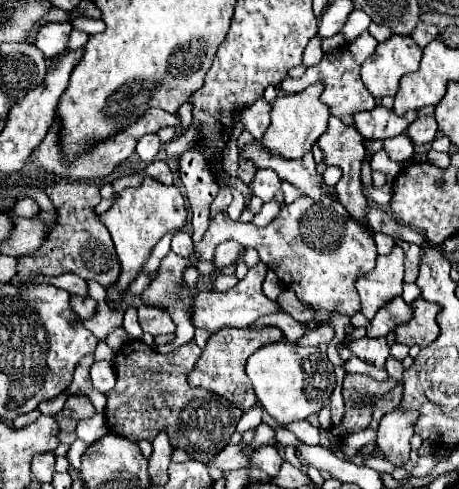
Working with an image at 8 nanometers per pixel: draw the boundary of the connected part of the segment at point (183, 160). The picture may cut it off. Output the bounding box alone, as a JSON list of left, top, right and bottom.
[178,149,218,243]

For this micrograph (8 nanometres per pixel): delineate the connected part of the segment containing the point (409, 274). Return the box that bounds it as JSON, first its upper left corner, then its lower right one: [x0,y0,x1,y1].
[404,255,418,283]

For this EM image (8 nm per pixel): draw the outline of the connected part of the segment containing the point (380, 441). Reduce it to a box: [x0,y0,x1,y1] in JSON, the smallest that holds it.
[376,409,418,467]

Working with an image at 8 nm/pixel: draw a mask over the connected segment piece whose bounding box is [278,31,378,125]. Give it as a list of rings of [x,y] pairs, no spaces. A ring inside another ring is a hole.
[[[364,31],[362,35],[358,35],[354,41],[346,43],[344,47],[334,49],[330,53],[324,53],[322,61],[318,65],[314,65],[314,67],[308,67],[306,73],[300,79],[286,77],[286,79],[282,79],[282,83],[278,87],[280,87],[280,91],[284,95],[292,95],[292,93],[304,91],[312,83],[322,83],[324,85],[324,91],[322,91],[320,99],[330,109],[330,115],[338,117],[344,125],[352,125],[354,113],[360,113],[360,111],[366,111],[366,109],[374,109],[376,107],[374,97],[370,95],[370,91],[366,89],[366,85],[360,79],[360,63],[374,53],[376,45],[378,45],[378,41],[368,31]]]

